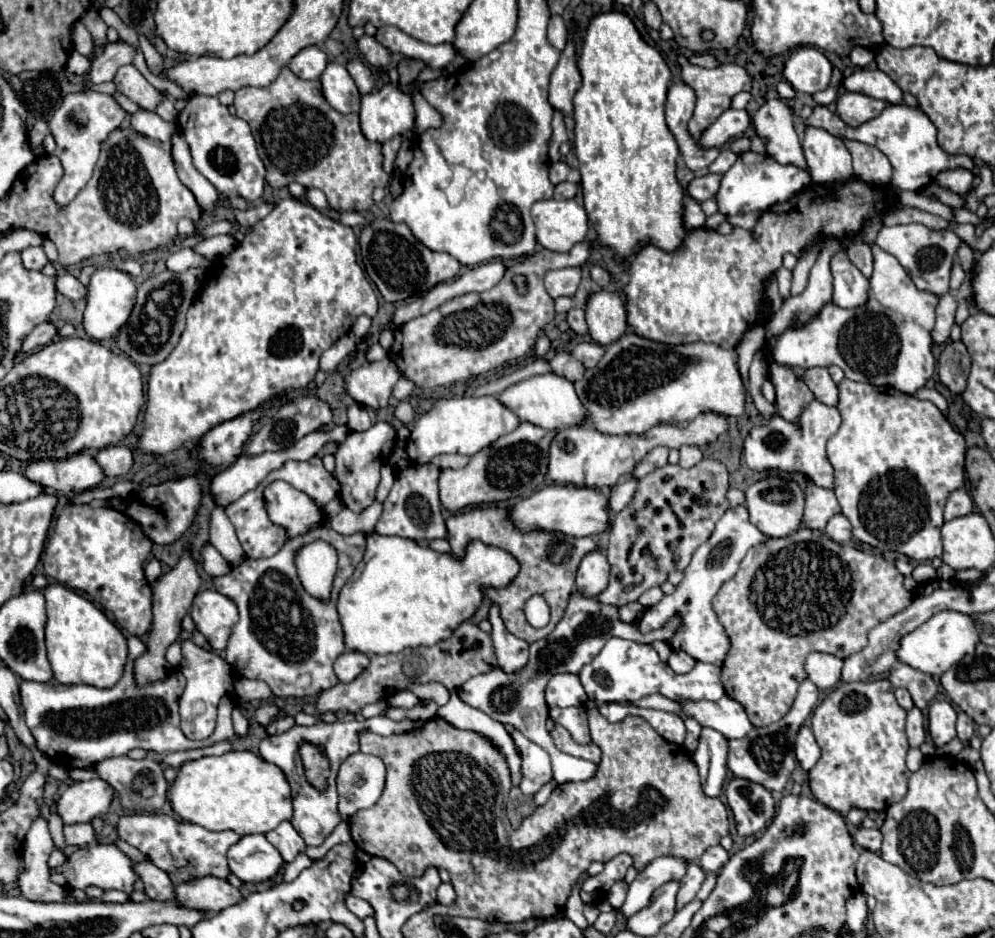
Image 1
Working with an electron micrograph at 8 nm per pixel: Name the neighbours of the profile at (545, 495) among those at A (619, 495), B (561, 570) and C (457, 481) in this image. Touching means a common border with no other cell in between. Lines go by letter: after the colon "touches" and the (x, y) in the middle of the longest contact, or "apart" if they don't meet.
A: touches (607, 506)
B: touches (543, 530)
C: touches (535, 491)

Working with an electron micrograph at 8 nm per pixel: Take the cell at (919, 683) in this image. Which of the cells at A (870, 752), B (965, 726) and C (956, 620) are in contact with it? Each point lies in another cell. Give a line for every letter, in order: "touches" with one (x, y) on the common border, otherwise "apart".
A: touches (890, 682)
B: apart
C: touches (917, 669)

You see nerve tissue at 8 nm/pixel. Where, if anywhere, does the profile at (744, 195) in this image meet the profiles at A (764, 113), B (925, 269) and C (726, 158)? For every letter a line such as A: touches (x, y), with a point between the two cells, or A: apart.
A: touches (786, 164)
B: apart
C: touches (731, 165)

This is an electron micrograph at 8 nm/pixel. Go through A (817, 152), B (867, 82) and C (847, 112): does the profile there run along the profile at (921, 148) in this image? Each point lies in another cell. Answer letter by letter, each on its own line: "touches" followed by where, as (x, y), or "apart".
A: touches (826, 131)
B: touches (895, 103)
C: touches (861, 123)

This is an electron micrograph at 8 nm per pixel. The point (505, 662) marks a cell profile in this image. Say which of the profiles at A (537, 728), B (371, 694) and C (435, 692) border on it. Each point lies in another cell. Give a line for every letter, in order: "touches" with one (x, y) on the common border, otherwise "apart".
A: touches (521, 667)
B: touches (494, 650)
C: apart

